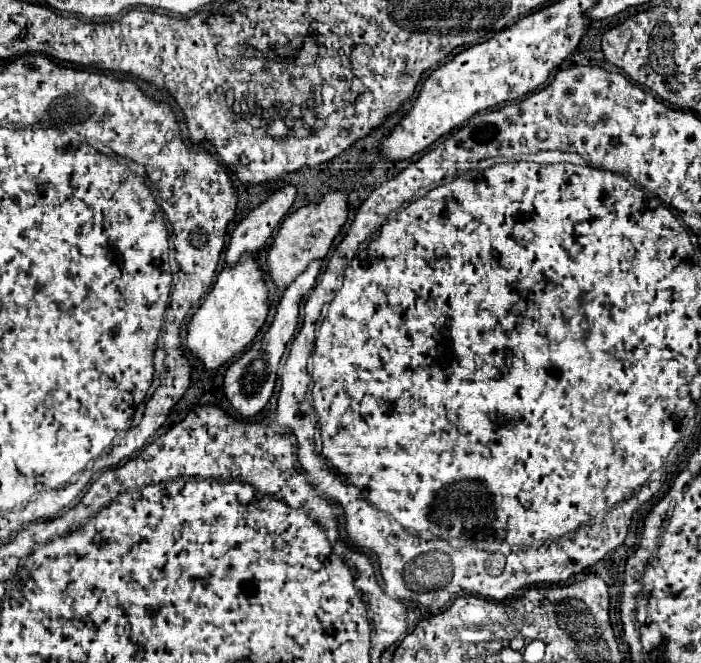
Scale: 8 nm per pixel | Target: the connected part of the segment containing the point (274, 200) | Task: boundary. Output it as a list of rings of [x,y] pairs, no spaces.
[[[284,186],[282,190],[274,192],[266,202],[256,206],[236,226],[226,250],[226,266],[238,264],[244,254],[256,254],[266,244],[274,228],[280,224],[284,214],[294,204],[294,196],[296,196],[296,188]]]

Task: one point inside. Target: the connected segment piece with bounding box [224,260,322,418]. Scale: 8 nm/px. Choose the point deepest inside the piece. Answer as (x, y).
(249, 382)

